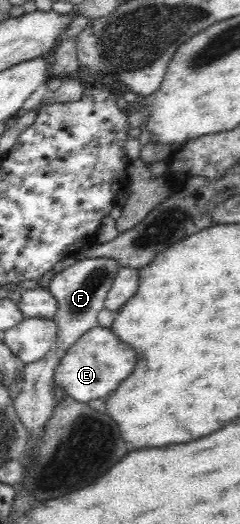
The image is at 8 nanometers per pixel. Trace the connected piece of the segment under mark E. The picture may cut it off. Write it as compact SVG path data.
M97 325L83 333L57 364L54 373L54 385L63 387L65 395L71 396L79 403L88 404L93 399L105 401L105 397L117 389L129 373L133 373L137 357L129 345L118 339L110 328Z

